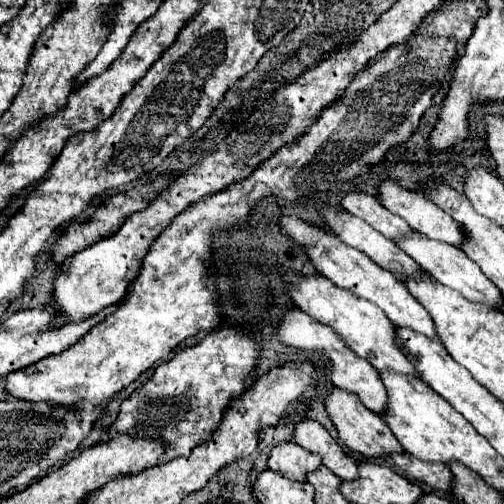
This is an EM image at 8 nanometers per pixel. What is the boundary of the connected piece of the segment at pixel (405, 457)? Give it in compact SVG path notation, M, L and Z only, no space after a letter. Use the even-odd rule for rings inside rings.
M392 453L390 459L394 461L394 465L404 471L406 477L416 479L420 483L430 485L432 489L440 489L440 491L450 491L450 483L452 483L452 473L444 463L428 463L428 461L420 461L408 453Z

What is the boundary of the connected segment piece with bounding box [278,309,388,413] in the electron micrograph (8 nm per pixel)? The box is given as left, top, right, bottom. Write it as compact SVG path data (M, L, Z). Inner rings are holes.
M286 309L282 315L280 315L280 321L278 321L278 341L288 345L288 347L296 347L296 349L302 349L302 351L320 351L322 355L326 355L330 359L330 379L336 387L340 389L346 389L346 391L352 391L360 397L360 401L374 413L382 413L384 407L386 407L386 389L380 381L380 375L378 371L362 357L358 357L352 349L348 349L342 339L338 339L338 335L328 329L326 325L320 325L320 323L314 323L312 317L308 317L306 313L298 311L298 309Z

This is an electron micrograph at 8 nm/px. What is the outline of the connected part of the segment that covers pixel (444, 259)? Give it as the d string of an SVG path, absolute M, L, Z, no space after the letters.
M412 233L412 235L408 235L408 239L394 239L394 243L406 255L410 255L416 263L420 263L420 267L424 267L424 271L428 271L428 275L432 275L436 281L444 283L446 287L452 287L454 291L462 293L468 301L480 301L480 303L486 303L486 305L496 307L496 309L502 307L500 289L492 281L486 279L486 275L480 271L480 267L472 259L468 259L460 247L452 247L448 243L442 243L442 241L428 239L420 233Z

